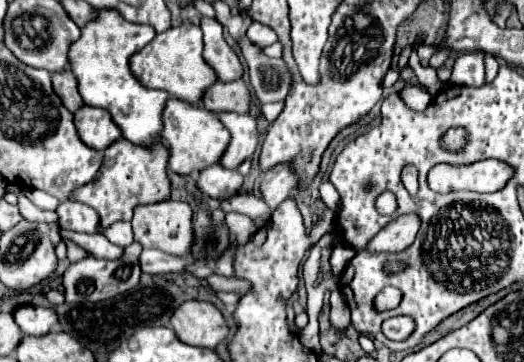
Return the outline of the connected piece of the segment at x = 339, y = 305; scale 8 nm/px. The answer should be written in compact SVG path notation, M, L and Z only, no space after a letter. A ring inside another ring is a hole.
M340 292L332 294L332 312L330 312L330 322L338 332L344 332L350 326L350 308L346 300L342 298Z

